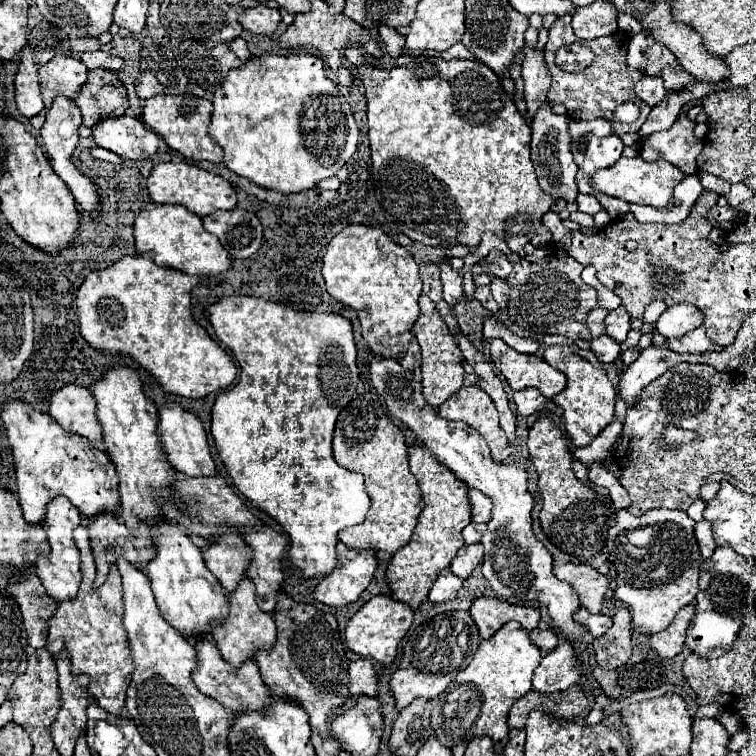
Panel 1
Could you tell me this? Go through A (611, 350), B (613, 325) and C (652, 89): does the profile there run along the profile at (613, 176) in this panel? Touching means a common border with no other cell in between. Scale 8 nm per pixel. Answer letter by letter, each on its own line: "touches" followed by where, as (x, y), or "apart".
A: apart
B: apart
C: apart

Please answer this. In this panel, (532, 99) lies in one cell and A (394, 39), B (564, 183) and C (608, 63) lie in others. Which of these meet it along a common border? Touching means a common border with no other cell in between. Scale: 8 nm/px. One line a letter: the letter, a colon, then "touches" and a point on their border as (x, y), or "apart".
A: apart
B: touches (537, 109)
C: touches (548, 72)

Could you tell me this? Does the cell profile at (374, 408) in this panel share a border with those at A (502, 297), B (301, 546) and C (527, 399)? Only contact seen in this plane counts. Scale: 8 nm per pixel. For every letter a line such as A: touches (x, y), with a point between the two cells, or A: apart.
A: apart
B: touches (349, 469)
C: apart

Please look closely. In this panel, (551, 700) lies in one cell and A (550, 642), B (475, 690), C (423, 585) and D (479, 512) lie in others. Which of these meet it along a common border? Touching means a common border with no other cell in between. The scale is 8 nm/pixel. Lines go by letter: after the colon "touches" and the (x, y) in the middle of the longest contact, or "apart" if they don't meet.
A: apart
B: touches (514, 703)
C: apart
D: apart

